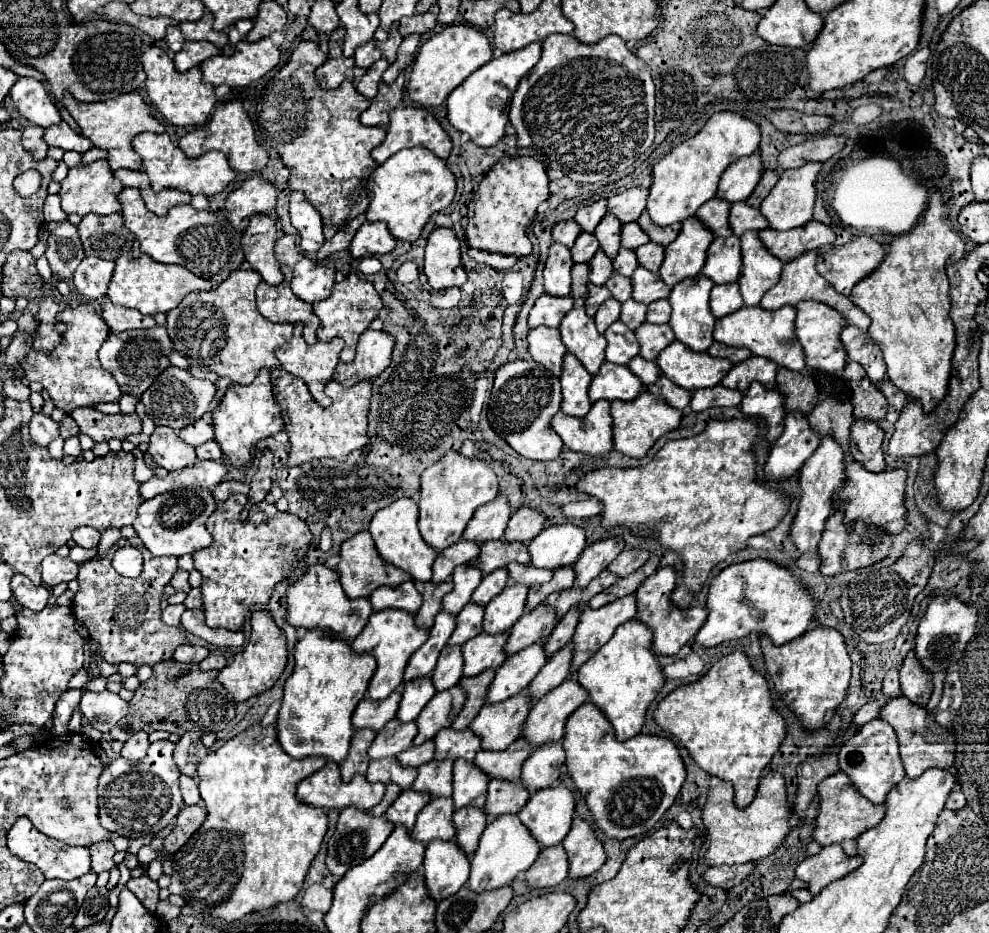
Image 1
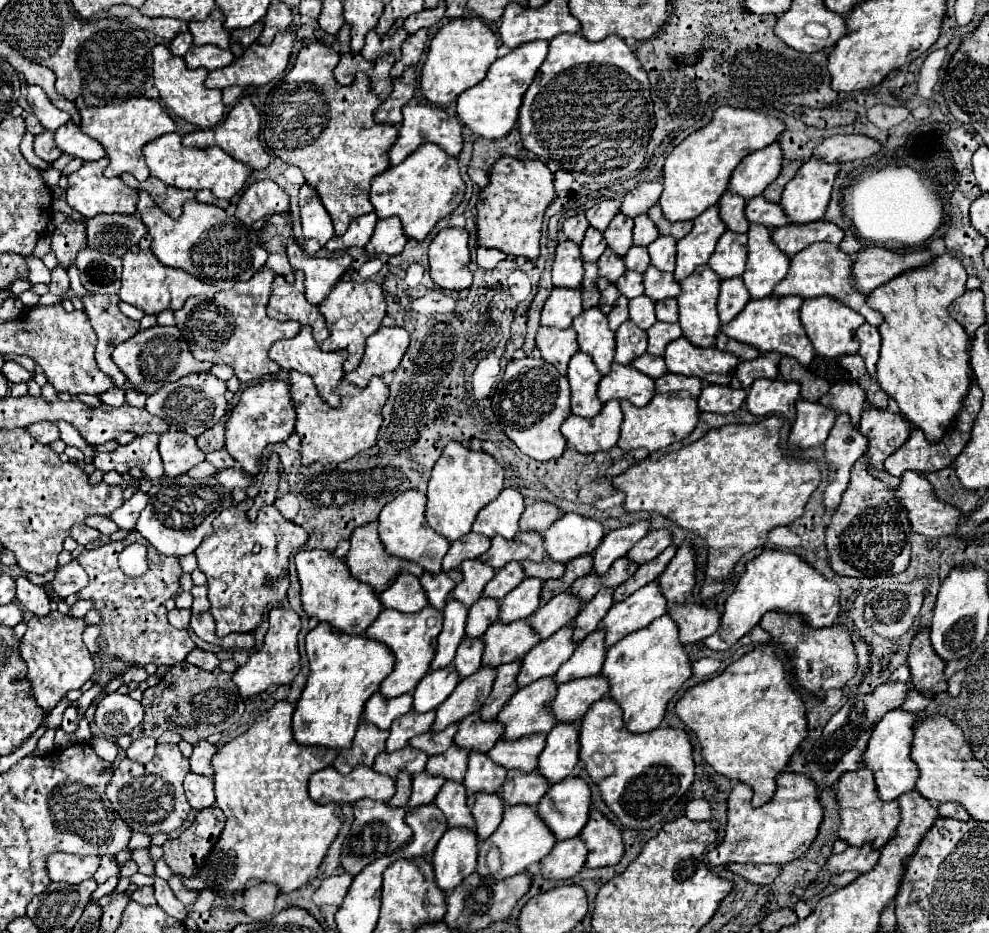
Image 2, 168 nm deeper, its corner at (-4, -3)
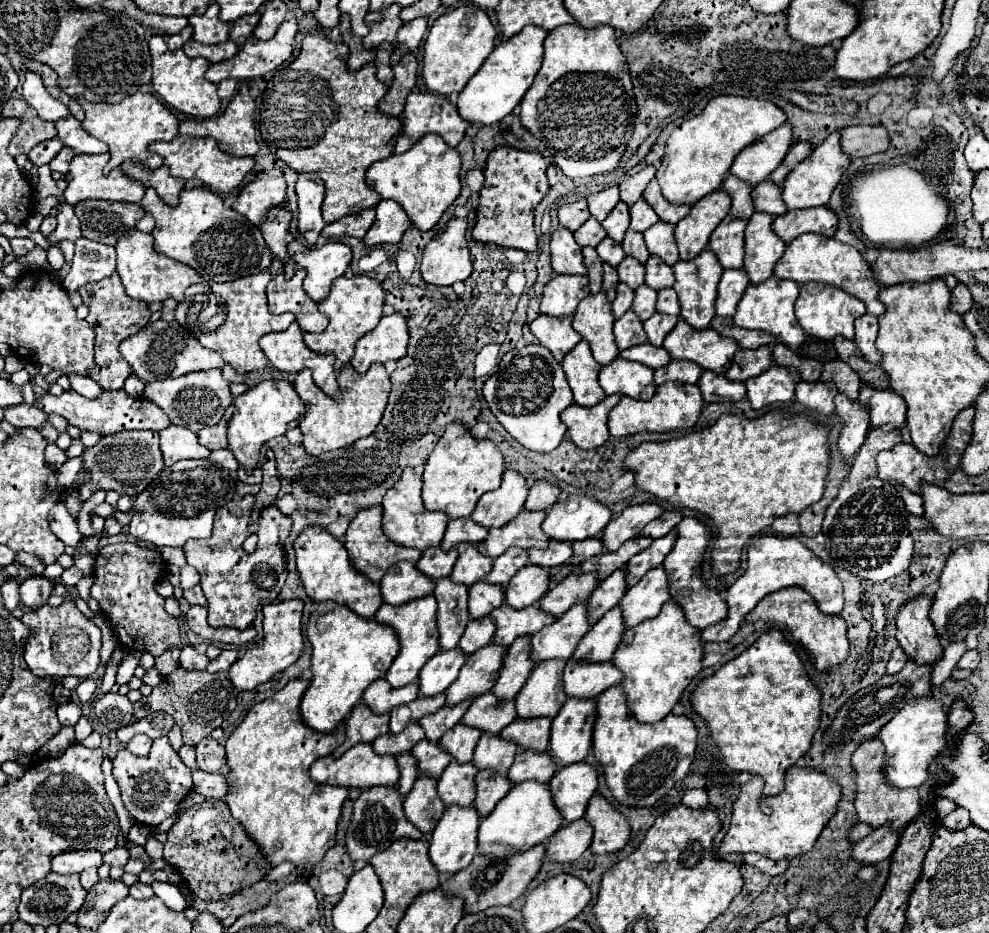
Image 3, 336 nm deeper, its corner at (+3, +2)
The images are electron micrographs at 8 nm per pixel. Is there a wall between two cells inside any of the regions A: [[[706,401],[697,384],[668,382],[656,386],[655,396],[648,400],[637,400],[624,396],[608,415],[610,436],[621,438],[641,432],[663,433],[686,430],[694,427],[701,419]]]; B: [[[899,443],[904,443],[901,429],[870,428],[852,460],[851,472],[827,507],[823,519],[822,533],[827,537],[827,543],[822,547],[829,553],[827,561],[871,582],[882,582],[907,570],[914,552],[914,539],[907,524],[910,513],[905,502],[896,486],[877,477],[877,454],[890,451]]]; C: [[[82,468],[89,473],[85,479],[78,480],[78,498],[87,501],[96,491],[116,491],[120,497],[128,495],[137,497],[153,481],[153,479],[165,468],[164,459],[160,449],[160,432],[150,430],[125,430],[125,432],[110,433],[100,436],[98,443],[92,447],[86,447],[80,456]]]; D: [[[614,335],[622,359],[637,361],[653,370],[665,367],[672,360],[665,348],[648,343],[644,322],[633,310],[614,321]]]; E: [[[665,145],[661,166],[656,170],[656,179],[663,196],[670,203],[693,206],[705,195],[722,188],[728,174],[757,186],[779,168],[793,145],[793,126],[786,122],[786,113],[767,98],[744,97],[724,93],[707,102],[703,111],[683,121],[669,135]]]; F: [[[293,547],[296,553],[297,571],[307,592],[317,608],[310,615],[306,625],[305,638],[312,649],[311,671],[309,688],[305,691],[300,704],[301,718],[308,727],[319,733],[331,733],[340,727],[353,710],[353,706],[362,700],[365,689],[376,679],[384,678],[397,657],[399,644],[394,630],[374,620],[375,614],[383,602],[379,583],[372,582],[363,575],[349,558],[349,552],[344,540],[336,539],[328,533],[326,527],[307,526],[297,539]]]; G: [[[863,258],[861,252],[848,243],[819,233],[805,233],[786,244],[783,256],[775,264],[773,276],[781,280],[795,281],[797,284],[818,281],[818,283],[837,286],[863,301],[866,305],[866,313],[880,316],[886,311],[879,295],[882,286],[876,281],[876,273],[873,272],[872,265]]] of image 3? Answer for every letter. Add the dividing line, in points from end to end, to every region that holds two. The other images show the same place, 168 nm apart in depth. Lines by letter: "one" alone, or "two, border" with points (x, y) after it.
A: one
B: one
C: one
D: two, border (647, 342), (633, 344), (620, 351)
E: two, border (785, 121), (775, 129), (766, 132), (749, 143), (734, 158), (729, 172)
F: two, border (318, 602), (334, 600), (339, 604), (347, 606), (359, 616), (373, 619)
G: one

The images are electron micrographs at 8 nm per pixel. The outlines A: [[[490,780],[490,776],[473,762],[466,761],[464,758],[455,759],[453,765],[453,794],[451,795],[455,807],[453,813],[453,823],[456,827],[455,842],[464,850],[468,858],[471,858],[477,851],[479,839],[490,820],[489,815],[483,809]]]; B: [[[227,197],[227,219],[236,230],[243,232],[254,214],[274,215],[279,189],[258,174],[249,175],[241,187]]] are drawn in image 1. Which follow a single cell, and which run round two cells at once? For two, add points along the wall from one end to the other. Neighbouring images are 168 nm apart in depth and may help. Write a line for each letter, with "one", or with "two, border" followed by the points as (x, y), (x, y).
A: two, border (482, 808), (466, 805), (455, 810)
B: one

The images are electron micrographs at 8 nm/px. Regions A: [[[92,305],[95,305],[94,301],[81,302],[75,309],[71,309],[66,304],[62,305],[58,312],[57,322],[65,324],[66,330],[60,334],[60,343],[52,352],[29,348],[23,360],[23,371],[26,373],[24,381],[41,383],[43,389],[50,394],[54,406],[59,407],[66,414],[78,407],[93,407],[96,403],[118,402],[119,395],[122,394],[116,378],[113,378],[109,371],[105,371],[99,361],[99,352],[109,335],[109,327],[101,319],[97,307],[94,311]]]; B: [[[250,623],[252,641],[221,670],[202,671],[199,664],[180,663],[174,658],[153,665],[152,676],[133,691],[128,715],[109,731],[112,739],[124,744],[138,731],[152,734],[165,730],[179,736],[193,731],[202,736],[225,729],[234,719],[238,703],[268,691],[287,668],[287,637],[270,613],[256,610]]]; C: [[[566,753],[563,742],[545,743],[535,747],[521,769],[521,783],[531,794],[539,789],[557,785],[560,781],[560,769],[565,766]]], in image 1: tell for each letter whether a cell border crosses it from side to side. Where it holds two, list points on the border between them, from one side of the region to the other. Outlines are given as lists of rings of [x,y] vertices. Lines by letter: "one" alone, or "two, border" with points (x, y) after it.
A: one
B: two, border (219, 670), (217, 675), (219, 682), (237, 703)
C: one

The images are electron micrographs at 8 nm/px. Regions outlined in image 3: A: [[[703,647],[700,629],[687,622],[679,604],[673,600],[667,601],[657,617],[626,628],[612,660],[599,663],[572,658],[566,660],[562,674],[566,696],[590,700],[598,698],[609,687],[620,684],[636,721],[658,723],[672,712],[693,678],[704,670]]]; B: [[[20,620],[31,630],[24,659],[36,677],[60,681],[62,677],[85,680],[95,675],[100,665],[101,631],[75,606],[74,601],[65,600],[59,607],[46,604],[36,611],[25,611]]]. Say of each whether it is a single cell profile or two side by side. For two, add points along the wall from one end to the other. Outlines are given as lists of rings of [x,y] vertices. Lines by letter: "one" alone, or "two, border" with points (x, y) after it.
A: two, border (612, 659), (612, 662), (622, 672), (623, 676), (620, 683)
B: one

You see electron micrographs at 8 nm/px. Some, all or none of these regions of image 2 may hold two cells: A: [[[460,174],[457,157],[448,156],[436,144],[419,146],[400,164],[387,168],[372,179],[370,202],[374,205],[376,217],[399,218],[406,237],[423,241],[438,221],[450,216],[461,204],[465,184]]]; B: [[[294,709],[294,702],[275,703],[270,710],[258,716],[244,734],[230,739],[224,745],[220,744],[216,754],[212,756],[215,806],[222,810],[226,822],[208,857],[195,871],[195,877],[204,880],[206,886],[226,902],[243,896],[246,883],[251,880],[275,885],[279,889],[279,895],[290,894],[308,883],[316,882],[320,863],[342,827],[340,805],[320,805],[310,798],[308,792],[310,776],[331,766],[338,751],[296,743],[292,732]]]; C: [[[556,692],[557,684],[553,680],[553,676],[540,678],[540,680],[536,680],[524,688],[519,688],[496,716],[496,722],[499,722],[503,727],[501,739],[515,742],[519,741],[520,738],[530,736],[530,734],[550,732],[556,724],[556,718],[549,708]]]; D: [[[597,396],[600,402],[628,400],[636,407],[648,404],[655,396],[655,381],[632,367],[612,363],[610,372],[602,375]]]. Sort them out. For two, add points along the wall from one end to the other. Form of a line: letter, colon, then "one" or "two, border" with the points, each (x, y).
A: one
B: one
C: one
D: one

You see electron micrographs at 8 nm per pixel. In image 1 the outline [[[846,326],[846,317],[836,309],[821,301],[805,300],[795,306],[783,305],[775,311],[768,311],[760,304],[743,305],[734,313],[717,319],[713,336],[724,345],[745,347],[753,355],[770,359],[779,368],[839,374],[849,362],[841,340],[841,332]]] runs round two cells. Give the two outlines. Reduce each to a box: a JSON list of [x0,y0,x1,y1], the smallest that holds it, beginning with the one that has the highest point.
[[795,300,849,374],[713,304,806,371]]

